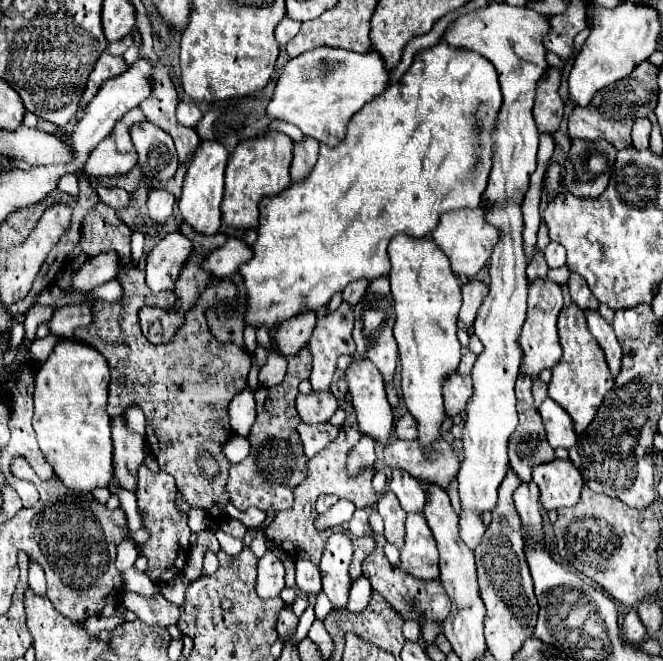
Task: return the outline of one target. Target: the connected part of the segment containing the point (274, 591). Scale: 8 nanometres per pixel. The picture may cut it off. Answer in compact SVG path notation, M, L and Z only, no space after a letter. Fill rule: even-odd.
M266 552L258 560L258 578L256 592L260 598L274 598L284 588L284 566L276 558L276 554Z

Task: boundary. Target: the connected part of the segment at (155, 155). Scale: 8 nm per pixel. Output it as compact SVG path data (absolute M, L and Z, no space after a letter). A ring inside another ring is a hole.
M140 122L130 128L132 142L140 154L140 166L152 178L170 180L178 168L178 154L174 140L150 122Z

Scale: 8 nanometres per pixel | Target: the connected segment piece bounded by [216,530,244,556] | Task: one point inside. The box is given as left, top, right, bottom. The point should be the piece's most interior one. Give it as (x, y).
(234, 546)

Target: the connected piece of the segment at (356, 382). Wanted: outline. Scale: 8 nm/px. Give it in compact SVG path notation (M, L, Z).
M356 360L348 372L346 372L346 380L348 380L348 392L352 396L352 406L356 412L356 420L360 426L360 432L368 438L372 438L378 446L386 446L390 440L390 430L394 424L394 416L392 416L392 408L386 402L384 396L384 380L380 380L380 372L376 366L372 366L370 360Z

